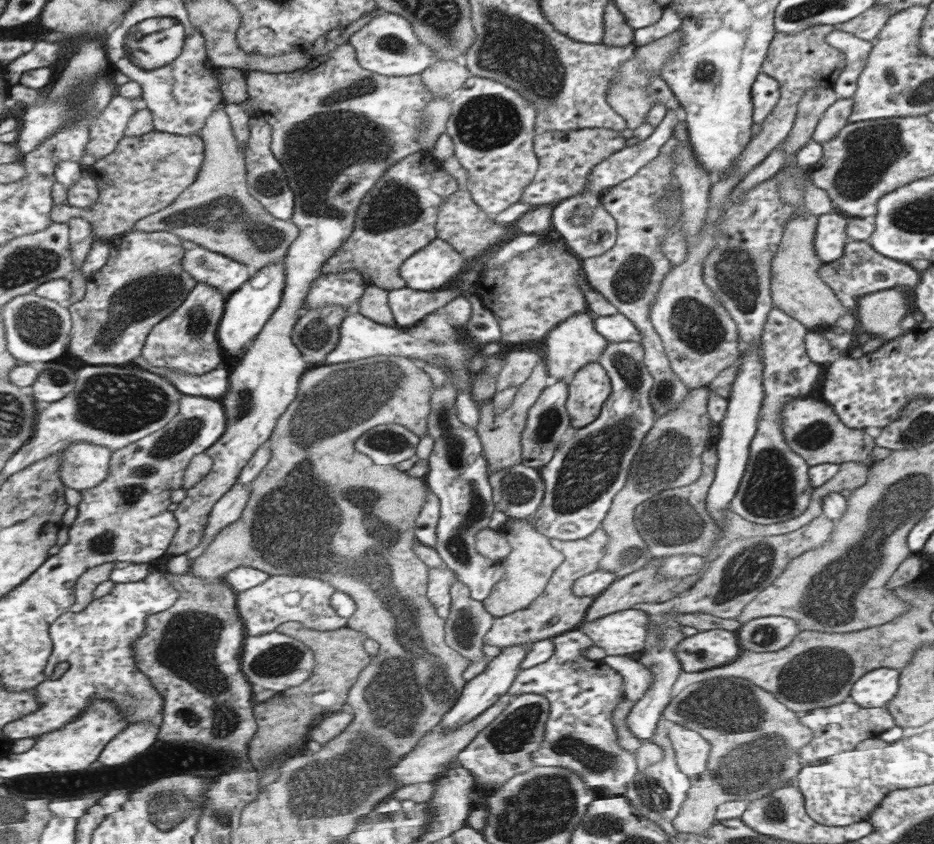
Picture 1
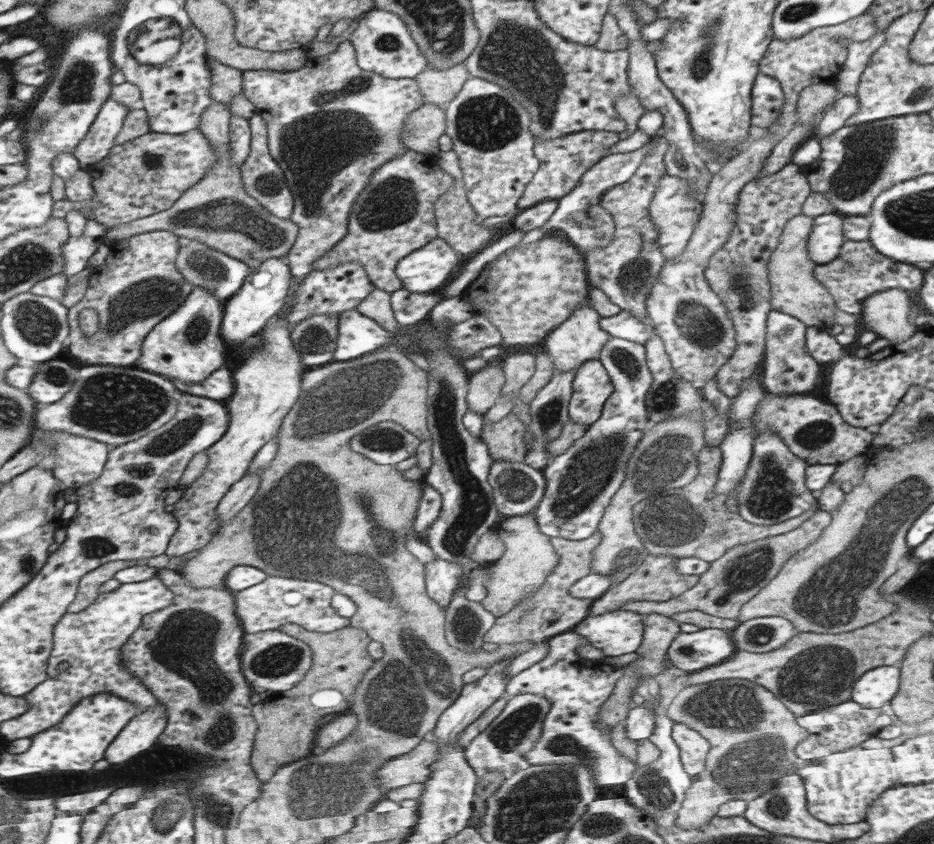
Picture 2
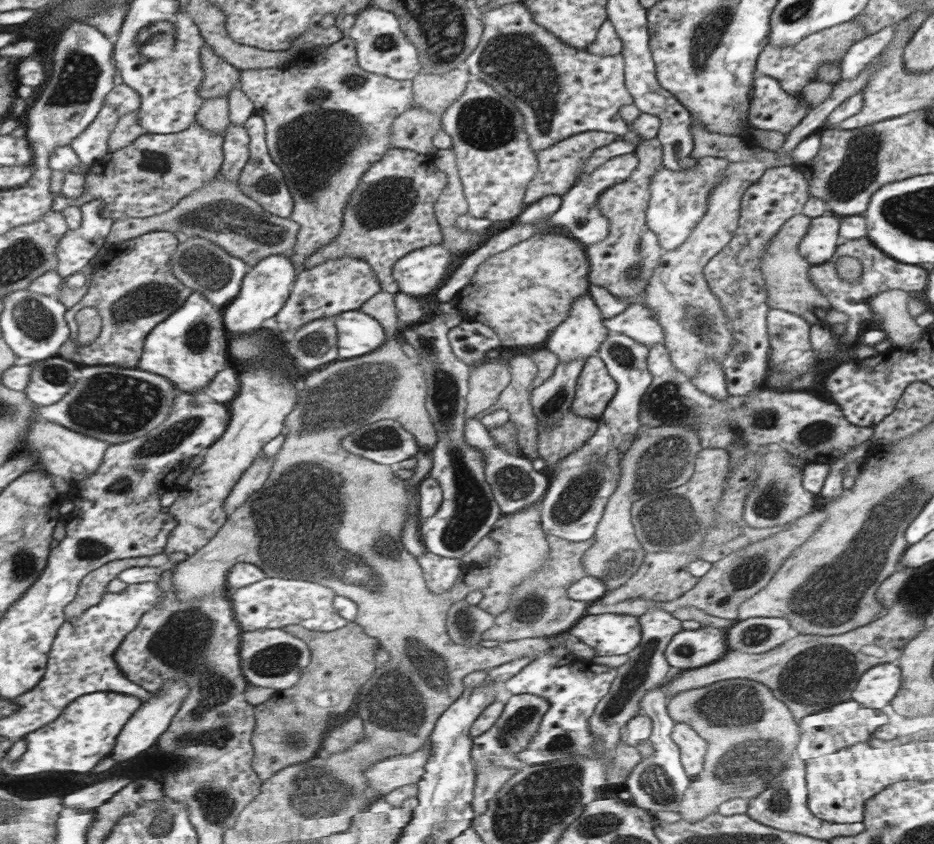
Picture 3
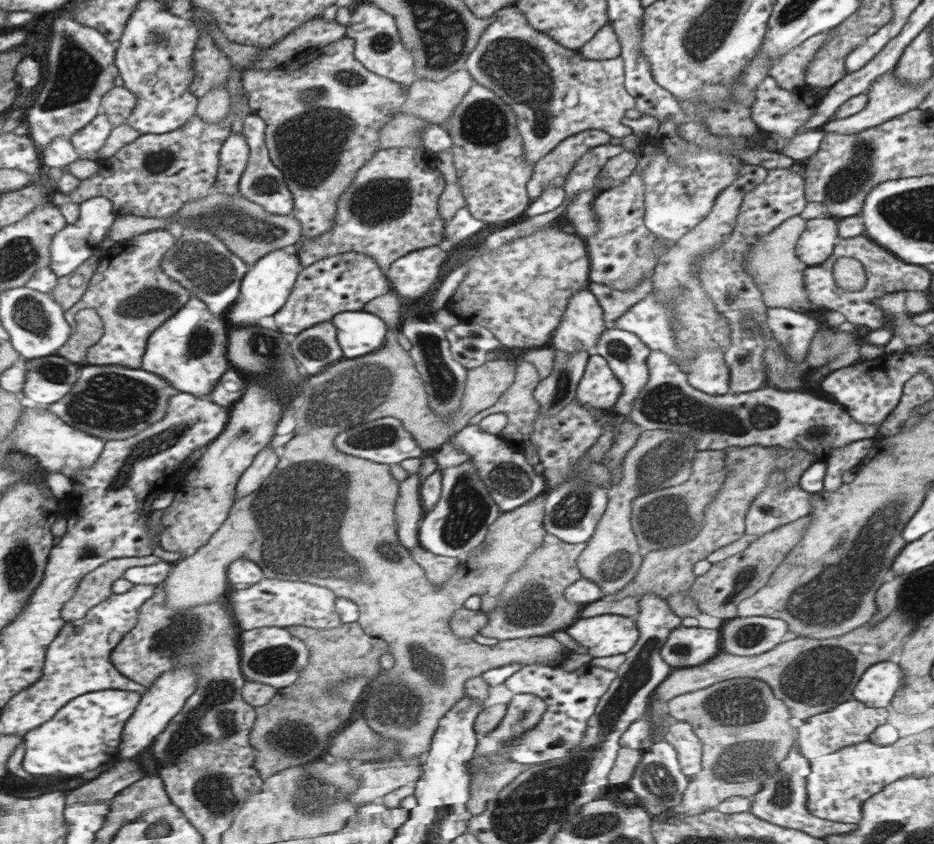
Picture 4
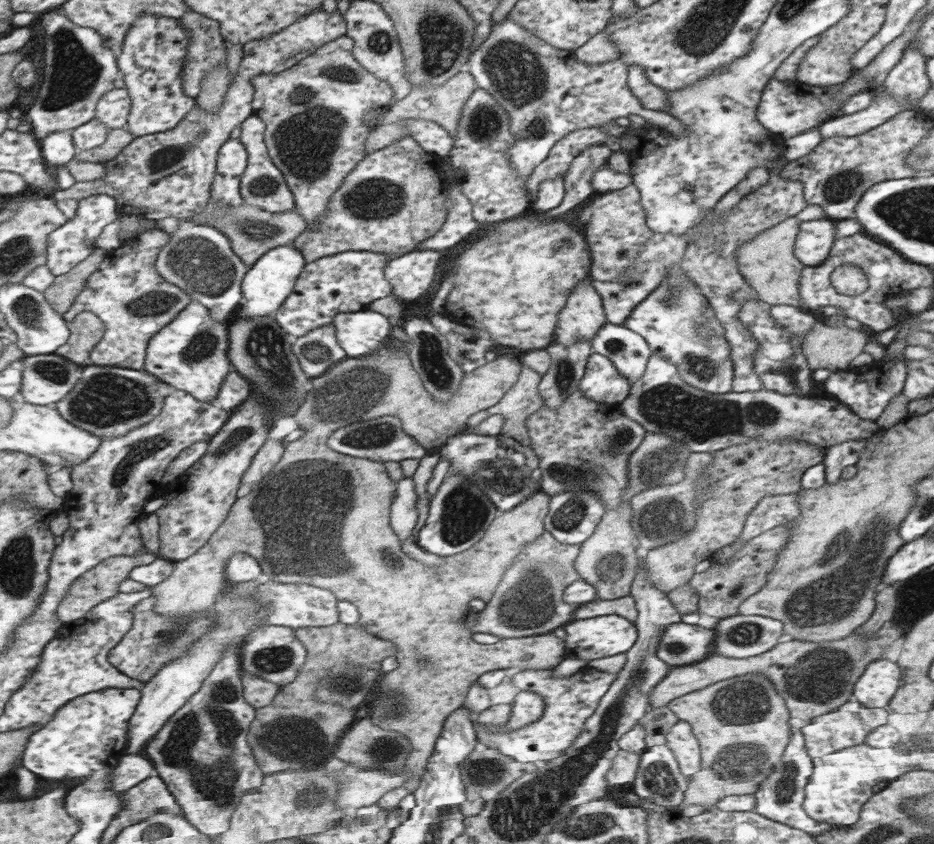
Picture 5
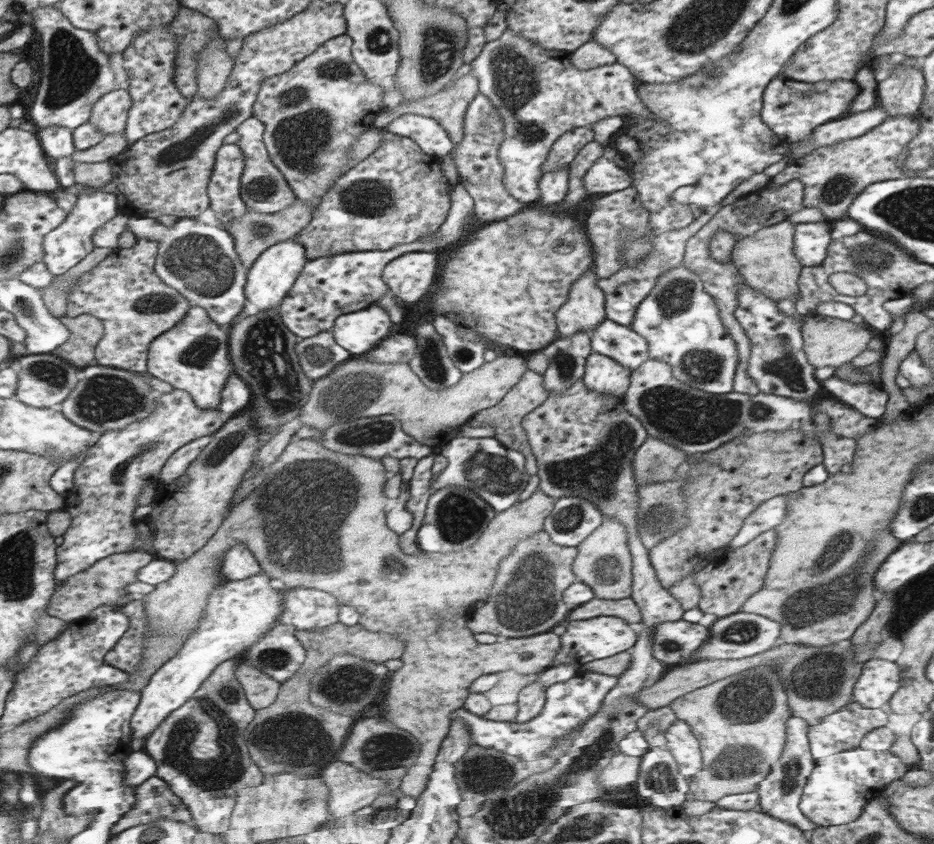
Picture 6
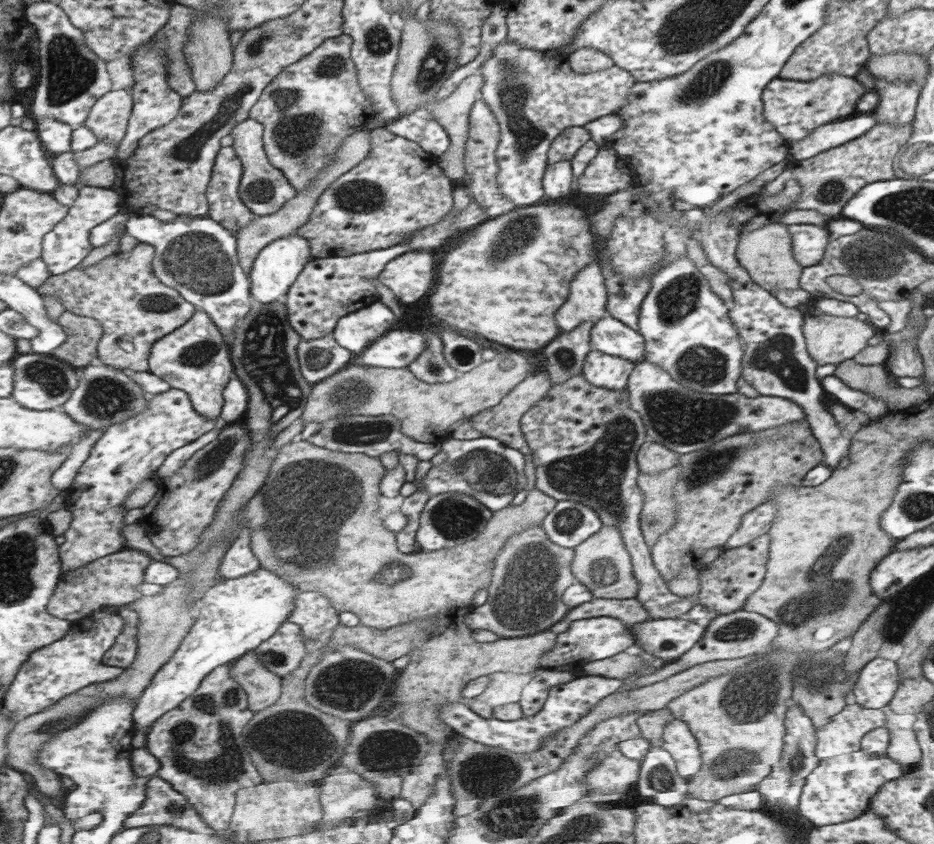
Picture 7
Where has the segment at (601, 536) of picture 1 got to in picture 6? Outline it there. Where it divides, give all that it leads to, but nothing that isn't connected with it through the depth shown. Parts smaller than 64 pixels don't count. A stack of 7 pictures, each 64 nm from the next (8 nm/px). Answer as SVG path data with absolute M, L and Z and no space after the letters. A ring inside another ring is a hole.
M535 532L527 540L515 544L511 556L507 556L499 564L499 572L495 576L495 584L489 592L489 598L479 610L473 612L471 620L467 620L471 632L475 634L489 632L501 640L501 638L529 638L551 632L551 628L559 628L559 624L563 624L563 620L569 620L573 612L573 606L567 606L563 602L563 592L567 590L569 584L575 582L575 572L571 572L571 562L575 562L577 554L579 554L577 548L557 546L555 542L551 542L551 538L545 532Z

